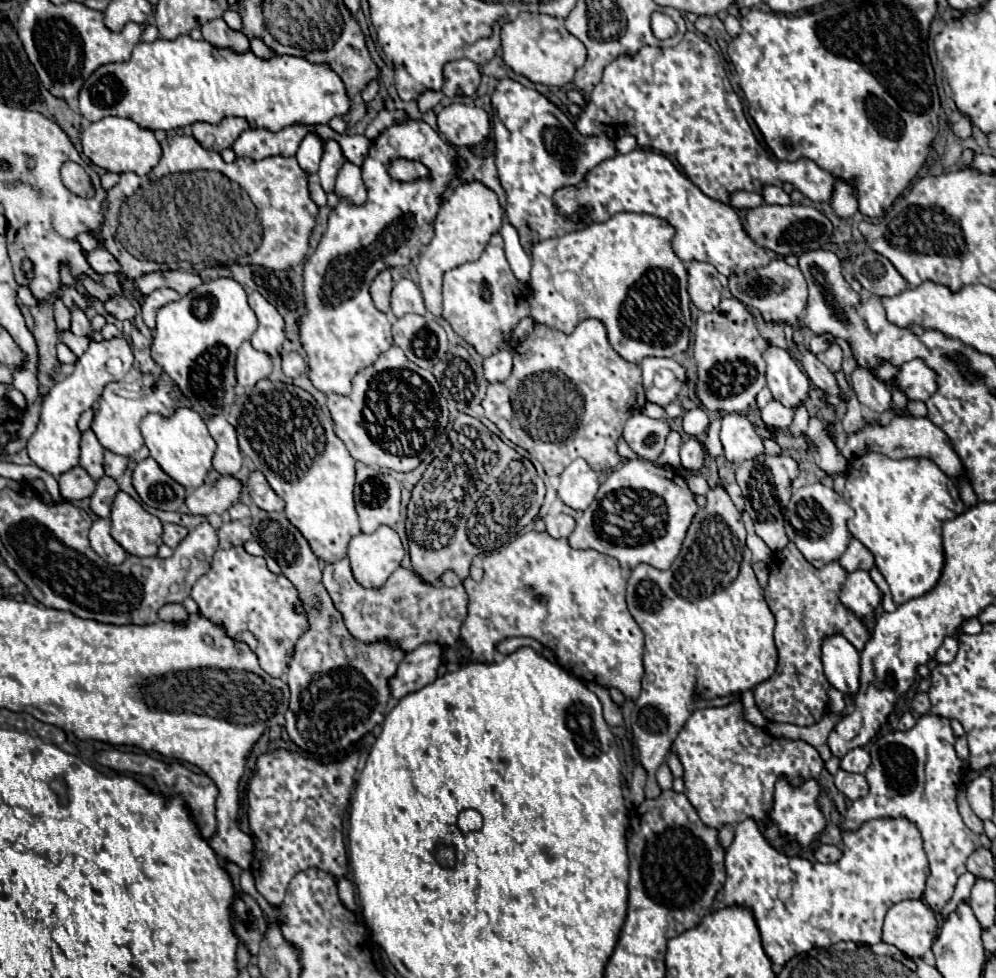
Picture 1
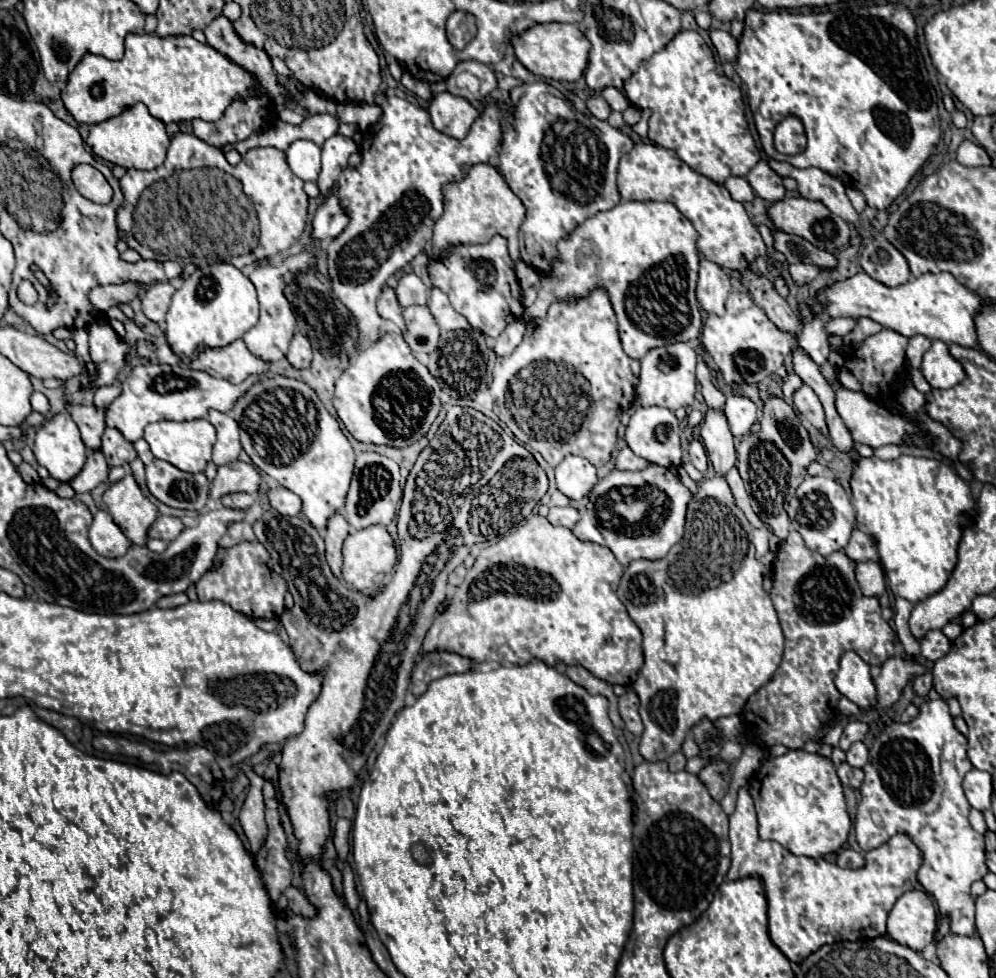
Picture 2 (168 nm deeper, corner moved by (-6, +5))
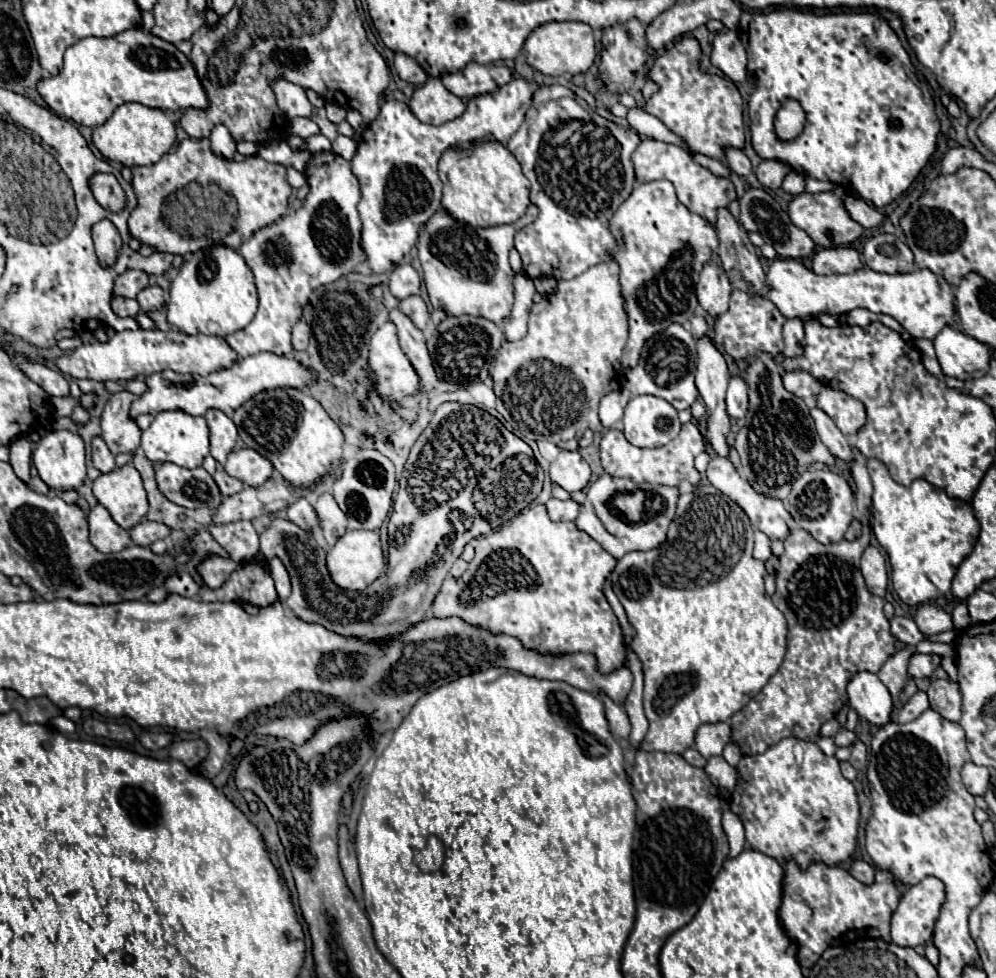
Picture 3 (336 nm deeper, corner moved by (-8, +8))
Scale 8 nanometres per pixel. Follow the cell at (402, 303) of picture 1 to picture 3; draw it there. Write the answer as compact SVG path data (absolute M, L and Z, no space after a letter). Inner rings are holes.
M401 264L393 270L393 274L389 278L389 288L397 300L405 300L405 298L421 292L421 278L413 266Z

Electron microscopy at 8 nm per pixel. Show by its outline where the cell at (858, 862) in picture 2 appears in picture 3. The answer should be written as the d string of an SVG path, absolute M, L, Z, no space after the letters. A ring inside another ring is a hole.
M853 860L851 864L851 876L861 880L863 884L871 884L873 882L873 872L871 872L871 864L867 864L865 860Z

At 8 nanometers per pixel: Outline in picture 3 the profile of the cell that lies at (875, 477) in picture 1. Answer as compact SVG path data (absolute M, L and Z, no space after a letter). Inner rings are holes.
M867 460L867 468L873 480L873 504L871 504L871 528L877 536L879 544L889 556L891 562L891 582L899 598L909 604L921 604L927 600L937 600L947 596L951 590L951 580L955 576L957 566L963 558L973 550L977 536L979 536L979 522L973 514L973 508L963 508L963 502L957 498L949 498L943 490L937 490L925 480L915 480L909 488L897 484L885 464L881 460Z

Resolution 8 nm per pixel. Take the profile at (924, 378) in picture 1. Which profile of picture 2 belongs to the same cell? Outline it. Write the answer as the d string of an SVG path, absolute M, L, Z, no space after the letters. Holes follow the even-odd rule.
M933 341L923 355L921 371L933 389L949 389L965 379L963 365L949 353L949 345L943 341Z

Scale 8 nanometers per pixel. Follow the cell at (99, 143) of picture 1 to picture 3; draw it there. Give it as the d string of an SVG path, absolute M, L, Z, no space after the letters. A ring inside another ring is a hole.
M129 102L129 104L121 104L105 124L93 130L93 144L105 158L113 162L125 164L129 168L131 166L151 166L163 154L167 154L171 146L175 144L175 126L167 118L165 112L147 108L143 104Z

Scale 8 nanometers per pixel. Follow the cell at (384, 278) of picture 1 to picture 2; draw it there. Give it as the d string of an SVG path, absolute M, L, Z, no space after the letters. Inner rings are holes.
M389 287L383 289L383 293L381 293L379 301L377 301L377 311L379 311L379 315L381 315L383 319L393 321L393 323L399 327L399 331L405 333L405 323L403 323L403 315L401 315L401 305L399 305L393 289L389 289Z

